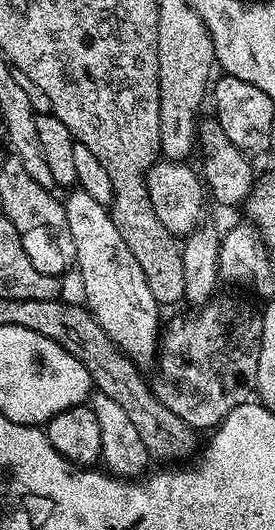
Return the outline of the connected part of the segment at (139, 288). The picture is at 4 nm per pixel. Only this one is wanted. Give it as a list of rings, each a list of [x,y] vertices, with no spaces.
[[[79,188],[69,191],[67,200],[63,201],[63,208],[66,219],[68,220],[68,228],[72,233],[72,240],[76,250],[75,265],[80,270],[80,278],[82,280],[82,288],[84,290],[85,307],[91,311],[98,324],[101,324],[102,330],[106,332],[116,346],[128,358],[137,364],[151,363],[158,354],[160,346],[160,329],[162,326],[162,318],[160,322],[161,305],[154,299],[154,294],[150,291],[149,284],[146,283],[145,272],[142,270],[141,264],[138,263],[126,240],[122,239],[117,225],[112,220],[109,209],[91,198],[88,192]]]

